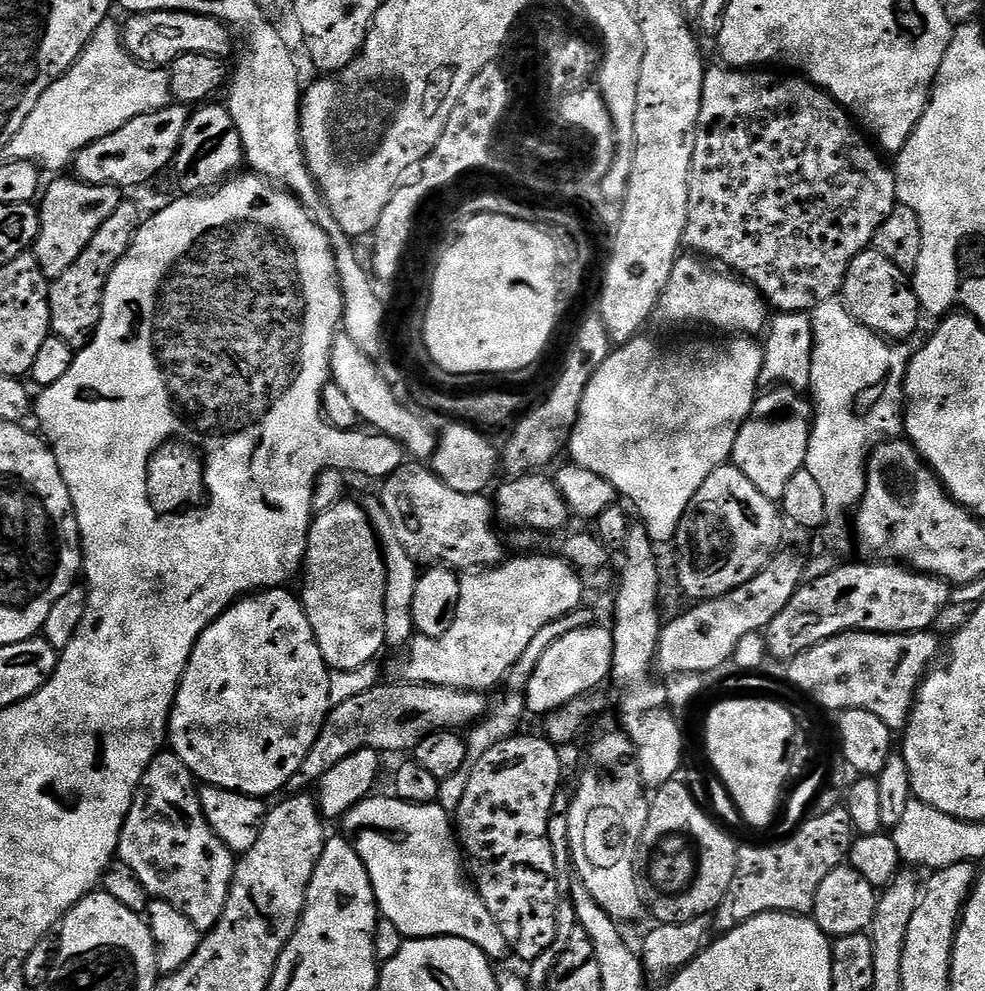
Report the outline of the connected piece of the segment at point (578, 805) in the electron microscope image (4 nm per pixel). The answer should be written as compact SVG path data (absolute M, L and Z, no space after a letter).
M623 731L608 732L592 744L588 757L584 760L584 769L580 772L580 781L576 784L576 793L570 796L568 805L568 850L572 854L572 866L579 883L590 890L590 898L618 922L636 920L645 915L646 905L642 891L642 880L636 877L636 856L641 855L642 841L648 821L649 793L644 786L640 766L636 761L636 748Z

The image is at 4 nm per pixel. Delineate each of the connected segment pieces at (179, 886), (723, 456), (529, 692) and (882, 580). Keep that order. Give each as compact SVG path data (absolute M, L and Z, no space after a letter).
M161 750L157 752L156 757L150 762L150 766L146 766L146 774L142 774L142 782L138 786L138 790L132 799L130 814L126 814L126 822L120 831L118 859L126 862L126 866L130 866L130 870L134 870L134 875L137 876L138 882L142 882L142 886L146 886L149 897L157 900L165 900L166 902L170 902L170 906L182 910L182 914L186 914L186 918L190 918L190 922L194 922L194 926L202 934L211 932L212 927L218 922L218 918L222 918L222 910L226 910L226 898L230 894L232 875L236 869L236 860L234 859L234 853L220 841L218 834L214 834L214 830L210 830L210 822L206 822L206 818L202 814L198 781L196 777L192 775L189 768L177 758L175 752L171 750Z
M648 334L635 336L629 344L621 344L615 350L609 352L606 362L602 362L602 366L598 366L598 370L590 378L590 382L582 394L580 413L576 419L576 424L572 427L572 436L568 440L567 455L572 455L569 456L571 463L582 466L586 470L594 470L594 474L602 474L602 478L606 478L606 482L614 485L617 493L623 499L625 496L640 511L641 517L639 516L639 519L648 528L649 536L656 546L662 546L662 544L671 545L673 543L682 518L686 514L694 494L698 494L702 482L706 482L706 478L710 478L710 474L715 468L725 467L729 463L740 428L747 422L748 416L758 399L756 388L759 389L761 387L760 371L764 361L763 347L755 339L743 334L736 334L731 338L721 340L724 340L721 344L698 345L696 348L696 361L692 361L688 356L679 356L676 352L667 352L666 349L659 348L648 337Z
M593 626L570 630L563 638L558 638L554 646L546 649L546 654L538 658L534 674L530 674L528 687L524 689L524 703L527 711L539 718L547 717L549 712L556 712L574 698L586 696L601 687L603 680L612 675L614 662L614 642L611 627Z
M864 562L833 567L822 578L805 583L786 602L786 610L770 622L766 630L767 655L773 660L789 662L796 655L818 646L844 632L876 632L882 635L906 635L908 632L927 632L931 625L952 604L953 585L940 576L917 572L899 562Z

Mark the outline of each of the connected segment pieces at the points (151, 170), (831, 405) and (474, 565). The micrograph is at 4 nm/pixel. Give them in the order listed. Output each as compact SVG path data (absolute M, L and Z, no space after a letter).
M173 102L162 110L126 122L122 130L114 130L114 134L106 134L106 138L98 138L98 142L90 142L90 146L76 153L70 165L71 171L76 171L73 172L75 179L87 184L112 184L121 190L136 188L154 179L167 164L169 167L175 161L189 115L185 105Z
M843 299L822 302L810 315L812 365L808 388L814 411L804 468L818 482L825 498L824 548L844 552L848 536L850 540L850 513L864 498L866 461L877 442L904 432L904 379L910 352L862 326L850 315Z
M420 462L408 463L412 464L401 463L396 467L378 493L380 505L390 514L390 522L394 522L398 542L406 546L406 554L410 554L418 566L483 570L499 565L506 553L496 533L493 501L484 494L458 493L440 480L431 467Z

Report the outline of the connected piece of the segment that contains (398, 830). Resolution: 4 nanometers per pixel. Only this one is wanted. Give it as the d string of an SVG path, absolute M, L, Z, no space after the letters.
M371 796L354 806L342 818L343 831L352 837L356 852L366 866L377 909L383 919L394 923L407 939L452 936L478 946L489 961L511 957L512 951L502 930L494 922L490 910L482 902L475 885L469 880L464 867L464 856L459 845L451 815L439 804L414 804L395 796Z

